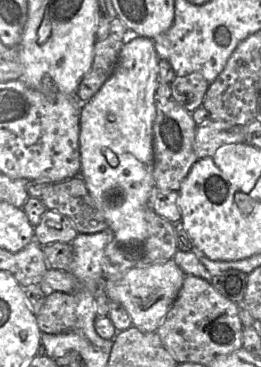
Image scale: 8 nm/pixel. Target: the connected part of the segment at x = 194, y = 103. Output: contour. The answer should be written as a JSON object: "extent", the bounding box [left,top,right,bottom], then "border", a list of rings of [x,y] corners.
{"extent":[170,72,210,113],"border":[[[199,72],[176,76],[170,83],[171,98],[192,113],[202,106],[209,85],[210,83]]]}

